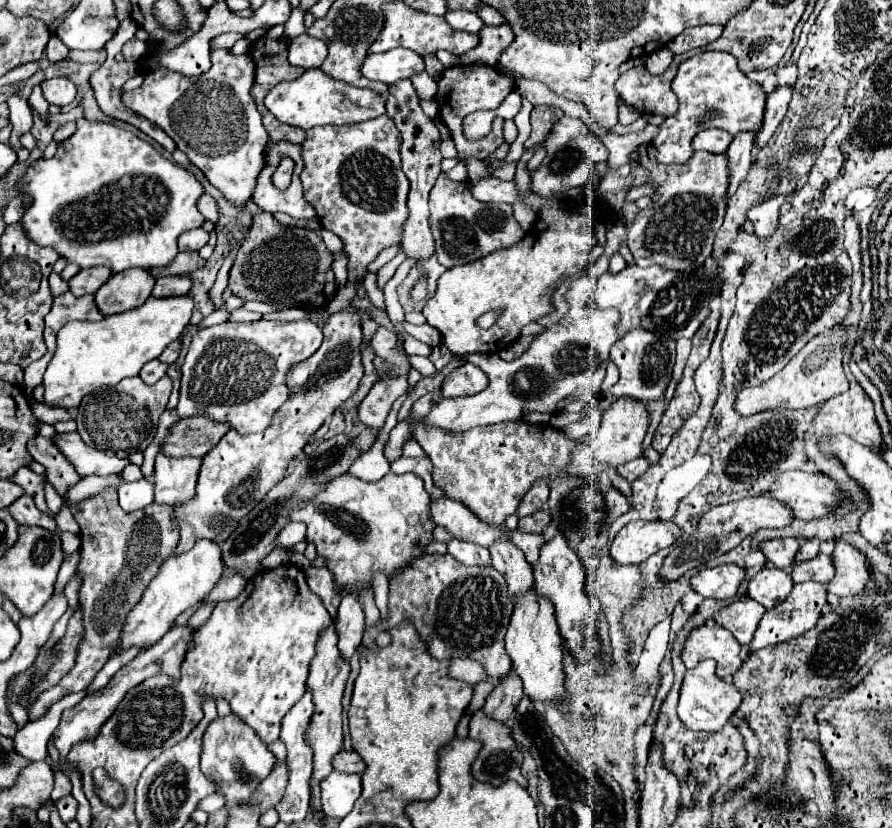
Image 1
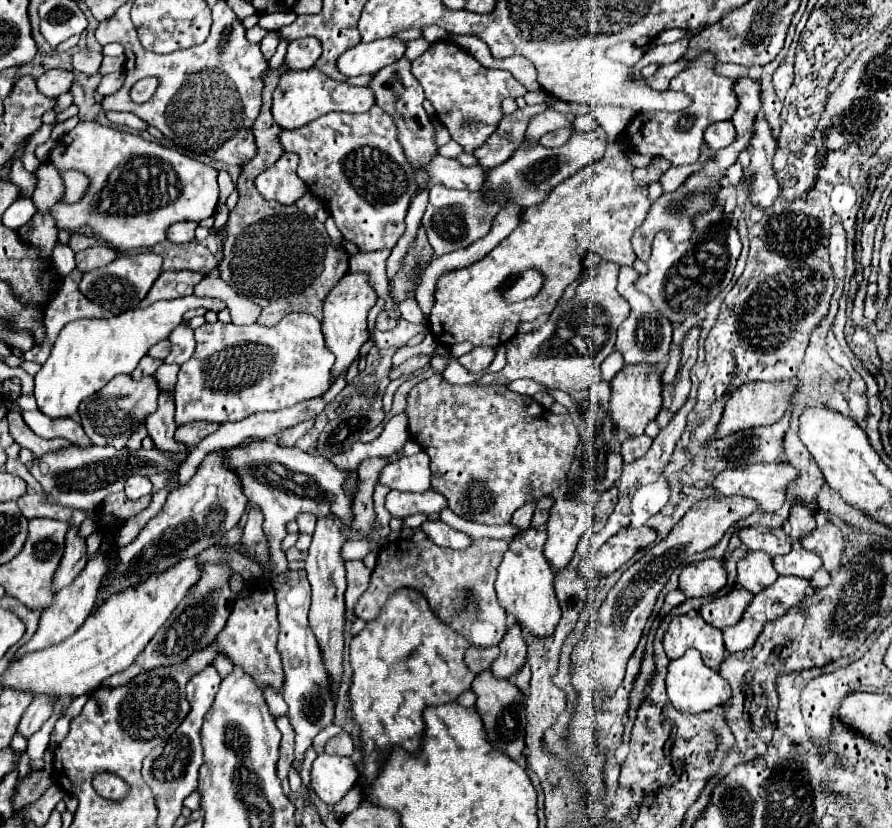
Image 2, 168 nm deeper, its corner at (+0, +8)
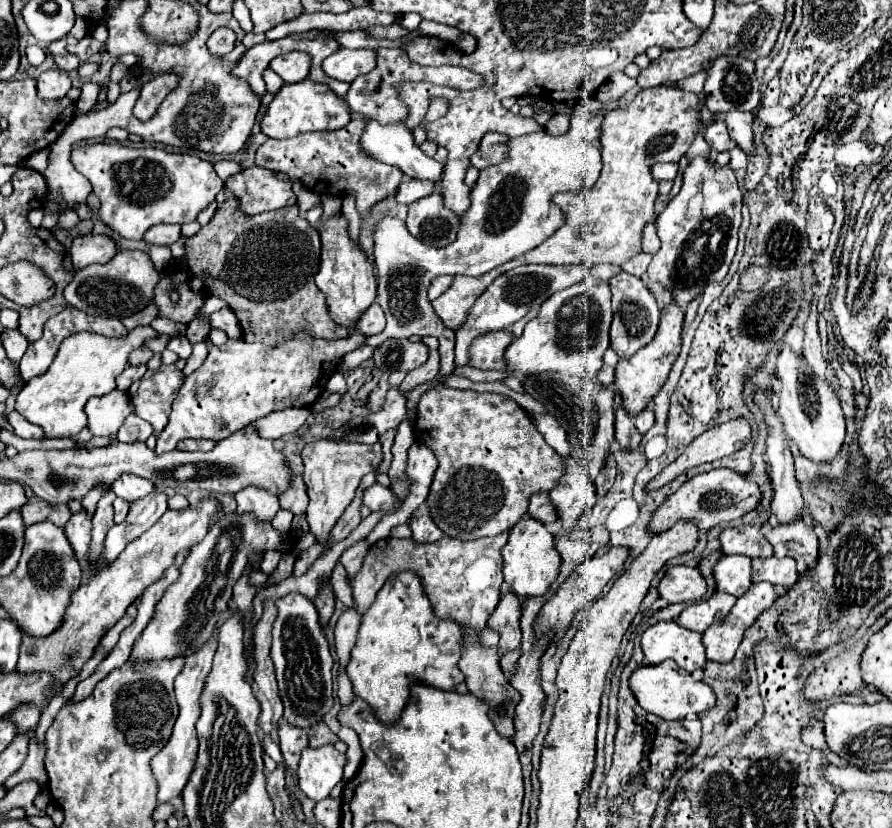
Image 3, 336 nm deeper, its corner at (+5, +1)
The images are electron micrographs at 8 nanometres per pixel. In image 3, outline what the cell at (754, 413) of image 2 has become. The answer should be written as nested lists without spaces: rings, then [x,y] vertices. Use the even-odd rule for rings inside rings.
[[[736,418],[726,424],[718,424],[698,438],[692,440],[692,444],[684,450],[684,454],[674,460],[670,466],[666,466],[650,484],[646,490],[656,490],[668,482],[672,482],[682,472],[700,466],[704,462],[714,462],[718,458],[730,456],[736,450],[744,448],[746,442],[752,438],[752,426],[746,418]]]

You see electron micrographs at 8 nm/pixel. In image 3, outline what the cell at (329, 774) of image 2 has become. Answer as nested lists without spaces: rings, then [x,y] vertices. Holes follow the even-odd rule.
[[[334,746],[304,750],[298,768],[300,790],[314,802],[328,798],[334,786],[342,780],[344,766],[346,756]]]

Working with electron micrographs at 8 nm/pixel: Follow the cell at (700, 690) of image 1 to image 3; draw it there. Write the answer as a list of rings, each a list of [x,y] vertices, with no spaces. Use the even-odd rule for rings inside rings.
[[[674,660],[660,662],[656,666],[642,666],[630,676],[630,688],[634,690],[636,698],[640,700],[640,706],[664,720],[682,720],[688,714],[700,714],[706,710],[712,710],[716,706],[716,694],[714,690],[704,684],[696,682],[690,672],[680,668]]]

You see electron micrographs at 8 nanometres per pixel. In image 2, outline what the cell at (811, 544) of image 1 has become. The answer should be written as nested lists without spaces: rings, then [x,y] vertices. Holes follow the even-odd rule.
[[[795,501],[795,505],[789,511],[789,525],[791,525],[791,539],[797,541],[805,535],[809,535],[815,529],[815,515],[811,509],[807,509],[801,501]]]

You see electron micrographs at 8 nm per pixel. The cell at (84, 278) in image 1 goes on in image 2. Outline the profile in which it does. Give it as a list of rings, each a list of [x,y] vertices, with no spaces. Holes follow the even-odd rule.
[[[97,245],[97,247],[89,247],[81,253],[75,255],[75,261],[77,261],[77,267],[79,271],[91,271],[91,269],[97,269],[97,267],[105,267],[109,265],[113,259],[115,259],[115,251],[111,247],[105,247],[105,245]]]

